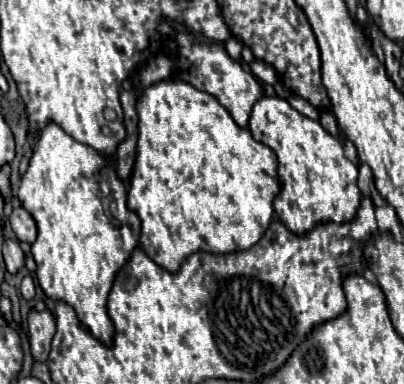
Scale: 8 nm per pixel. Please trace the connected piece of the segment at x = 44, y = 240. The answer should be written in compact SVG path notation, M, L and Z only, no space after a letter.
M48 122L32 144L32 156L28 160L28 170L22 178L18 198L22 206L32 214L38 226L38 236L32 244L32 256L36 260L36 276L52 300L64 300L70 304L78 320L104 344L112 342L114 326L106 312L108 292L116 272L124 266L132 250L140 244L140 218L126 206L126 184L116 174L110 156L96 152L70 138L58 124Z

